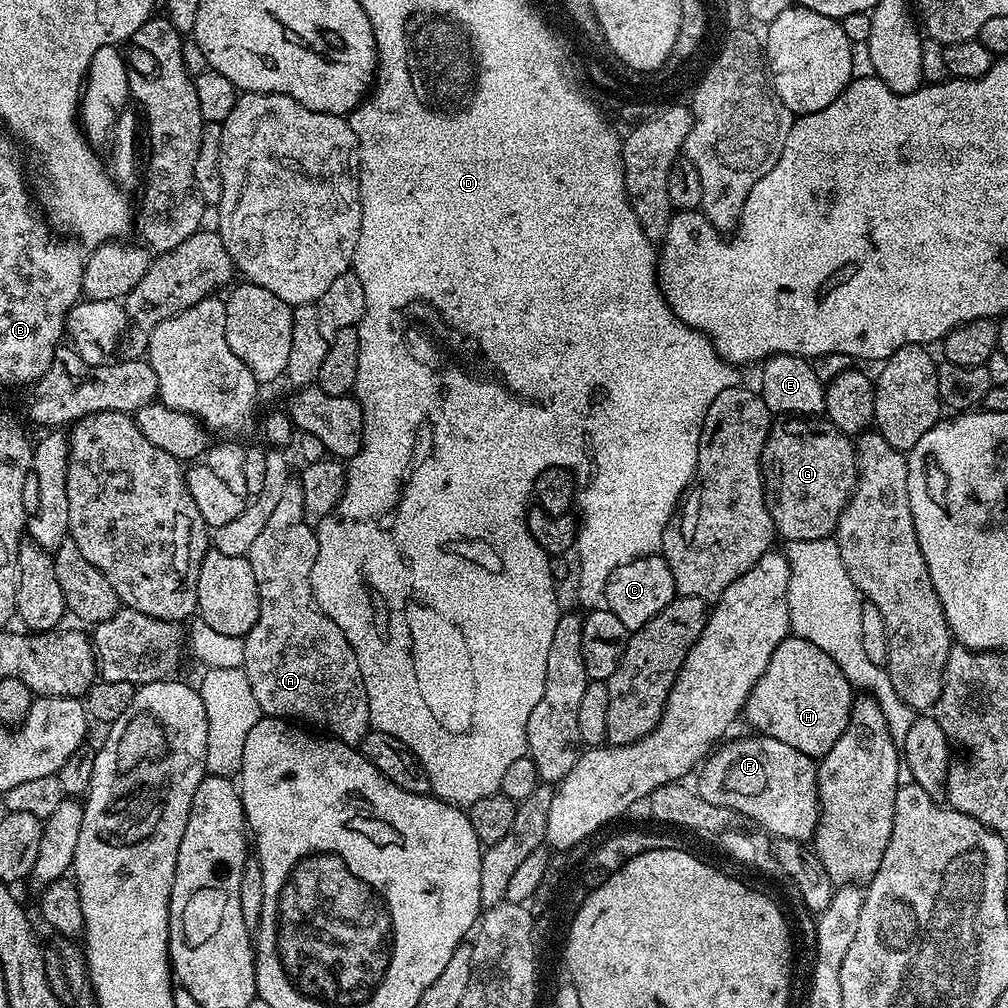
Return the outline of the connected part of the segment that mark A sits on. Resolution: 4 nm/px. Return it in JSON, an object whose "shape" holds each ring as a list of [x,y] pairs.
{"shape":[[[291,482],[286,486],[285,494],[279,499],[278,506],[272,511],[254,544],[250,546],[247,557],[254,570],[254,582],[258,582],[260,617],[247,636],[243,637],[242,667],[250,678],[250,687],[254,689],[254,698],[258,698],[261,713],[311,726],[343,744],[359,746],[364,735],[370,731],[370,706],[366,698],[366,686],[358,658],[350,642],[346,642],[346,634],[342,634],[342,630],[334,626],[334,622],[320,609],[312,593],[312,571],[314,558],[318,558],[318,542],[315,527],[304,517],[304,499],[299,483]]]}

